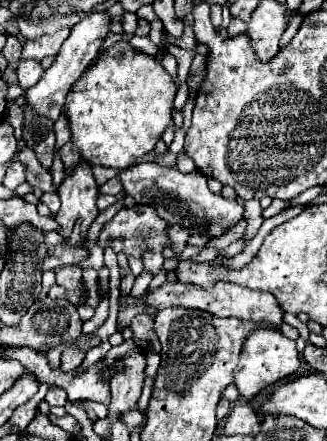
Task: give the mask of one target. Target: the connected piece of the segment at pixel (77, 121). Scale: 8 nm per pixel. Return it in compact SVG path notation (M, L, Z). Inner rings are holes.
M118 41L116 45L102 51L92 63L92 67L88 67L88 71L74 85L74 91L68 95L68 105L66 105L72 139L82 159L86 159L90 165L112 167L112 169L128 169L136 165L138 159L154 151L158 139L172 123L176 89L178 87L172 75L154 57L134 51L126 41Z

